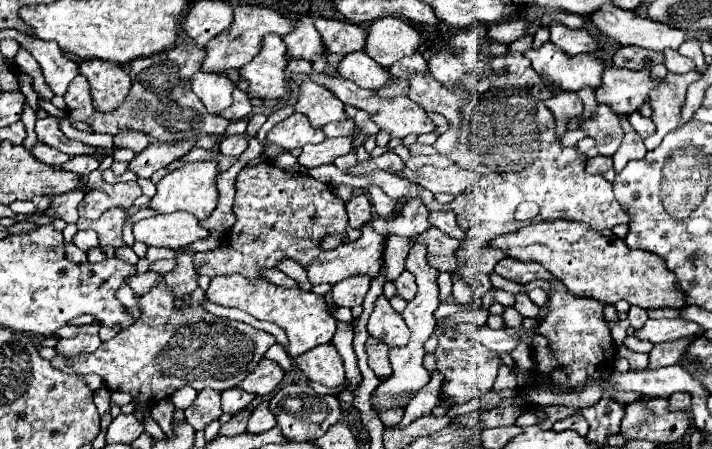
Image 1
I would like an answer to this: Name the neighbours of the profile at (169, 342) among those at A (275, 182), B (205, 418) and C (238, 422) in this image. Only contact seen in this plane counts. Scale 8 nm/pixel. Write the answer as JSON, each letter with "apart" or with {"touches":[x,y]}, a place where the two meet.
{"A":{"touches":[193,265]},"B":{"touches":[218,392]},"C":{"touches":[239,411]}}

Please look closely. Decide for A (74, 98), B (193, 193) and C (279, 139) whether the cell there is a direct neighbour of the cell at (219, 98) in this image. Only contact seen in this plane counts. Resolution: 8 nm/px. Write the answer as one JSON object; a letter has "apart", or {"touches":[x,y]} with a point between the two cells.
{"A":{"touches":[199,96]},"B":"apart","C":"apart"}

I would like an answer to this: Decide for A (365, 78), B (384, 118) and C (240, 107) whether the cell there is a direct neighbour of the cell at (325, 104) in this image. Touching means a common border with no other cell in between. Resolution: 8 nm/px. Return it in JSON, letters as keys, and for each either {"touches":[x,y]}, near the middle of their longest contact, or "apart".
{"A":"apart","B":{"touches":[321,85]},"C":"apart"}

